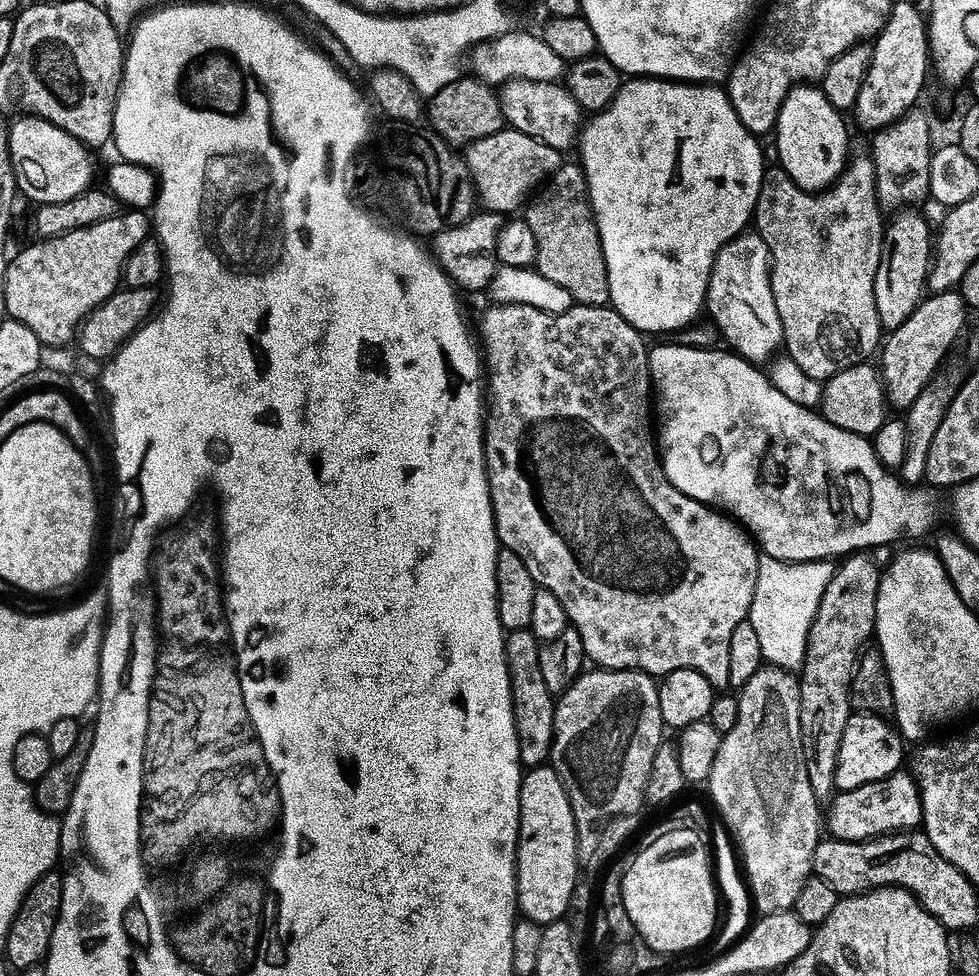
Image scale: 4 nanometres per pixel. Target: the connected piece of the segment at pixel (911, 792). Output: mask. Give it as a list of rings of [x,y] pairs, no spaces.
[[[904,770],[904,772],[892,772],[889,774],[888,777],[885,778],[885,780],[872,780],[869,782],[869,784],[860,784],[857,786],[857,788],[852,788],[849,790],[849,792],[841,791],[839,795],[835,797],[831,801],[830,807],[832,809],[827,809],[826,812],[826,828],[828,831],[828,828],[833,837],[837,840],[844,840],[847,844],[860,844],[864,840],[875,840],[877,836],[891,836],[894,832],[911,832],[913,830],[919,829],[921,825],[923,825],[924,822],[924,811],[922,810],[922,798],[920,797],[920,788],[916,784],[916,778],[912,775],[911,771]]]

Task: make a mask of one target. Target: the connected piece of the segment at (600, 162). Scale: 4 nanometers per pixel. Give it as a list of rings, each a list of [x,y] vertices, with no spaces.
[[[632,78],[621,88],[620,93],[609,108],[597,112],[592,120],[583,125],[578,137],[580,148],[579,167],[584,169],[584,177],[588,179],[588,193],[592,199],[592,209],[596,215],[596,225],[602,238],[602,246],[606,254],[606,266],[610,278],[611,307],[615,308],[630,326],[634,326],[641,334],[648,332],[674,332],[680,334],[691,328],[706,312],[708,287],[714,270],[716,256],[732,239],[749,231],[756,215],[758,194],[762,190],[762,182],[766,175],[764,169],[764,152],[760,149],[761,141],[753,136],[746,126],[742,126],[742,118],[734,110],[727,91],[720,86],[703,84],[686,84],[671,80],[655,78]]]

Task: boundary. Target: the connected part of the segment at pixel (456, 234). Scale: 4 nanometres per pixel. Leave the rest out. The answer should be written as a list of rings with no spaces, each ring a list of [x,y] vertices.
[[[480,210],[476,215],[469,216],[467,220],[461,220],[445,227],[444,231],[439,232],[431,241],[432,255],[436,257],[437,264],[457,289],[465,293],[468,291],[484,294],[489,291],[498,269],[496,258],[498,234],[503,230],[505,223],[503,215]]]

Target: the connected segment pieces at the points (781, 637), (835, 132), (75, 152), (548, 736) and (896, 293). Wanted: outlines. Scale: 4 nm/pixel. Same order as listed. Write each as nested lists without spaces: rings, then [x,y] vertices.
[[[769,556],[761,559],[750,623],[758,633],[758,639],[762,642],[762,654],[771,667],[803,669],[810,630],[814,626],[818,606],[826,594],[826,586],[830,586],[836,570],[837,565],[827,560],[787,564]]]
[[[796,85],[783,103],[779,112],[779,122],[774,129],[776,136],[777,160],[784,169],[785,175],[804,192],[819,194],[832,187],[847,171],[850,162],[850,144],[847,134],[842,130],[844,126],[843,113],[832,106],[830,100],[824,94],[823,89],[813,85]]]
[[[24,116],[9,130],[10,158],[17,176],[19,195],[33,200],[33,205],[70,202],[93,187],[96,160],[93,149],[78,138],[66,134],[58,126],[41,120],[39,116]]]
[[[529,630],[507,633],[504,649],[510,674],[510,690],[514,706],[514,722],[520,743],[520,763],[525,769],[543,768],[551,761],[552,745],[556,742],[556,710],[558,700],[546,686],[539,652],[541,643]]]
[[[899,211],[885,229],[883,257],[880,259],[875,279],[874,296],[880,325],[888,332],[896,331],[914,314],[914,310],[925,299],[928,278],[931,276],[934,263],[934,234],[933,231],[931,234],[929,224],[918,212]]]

